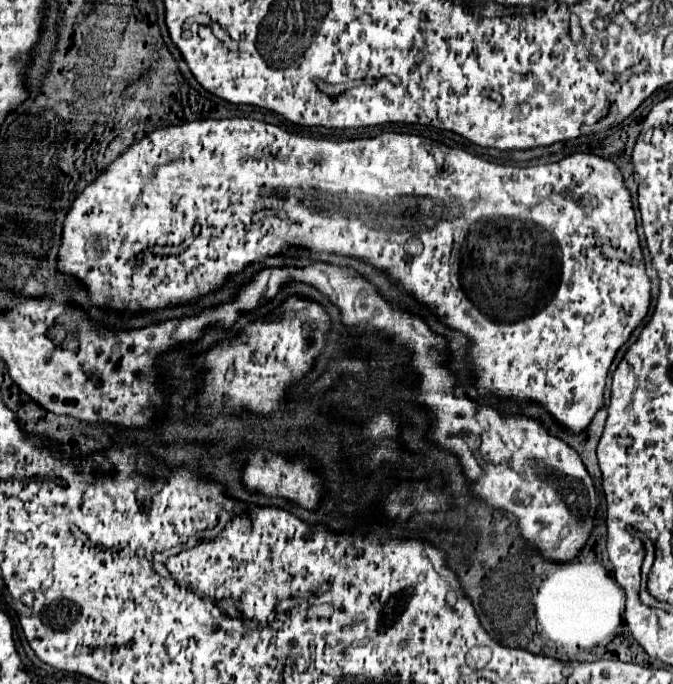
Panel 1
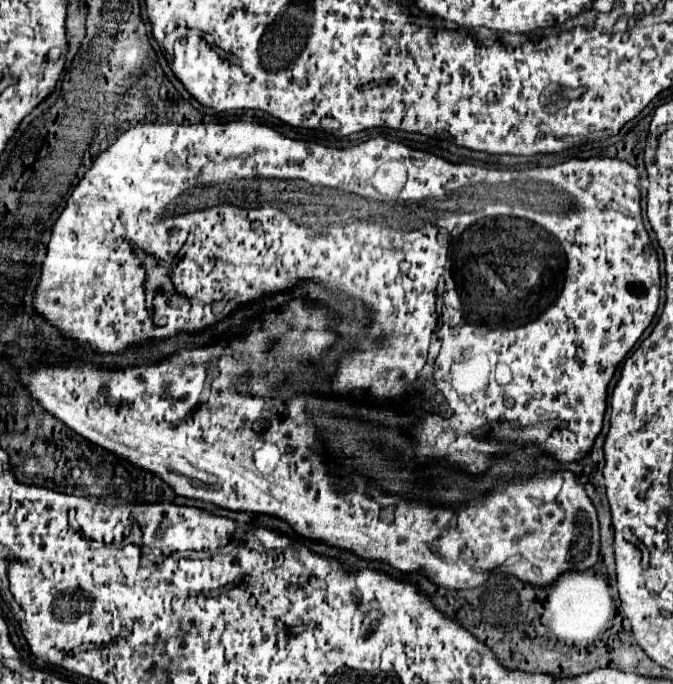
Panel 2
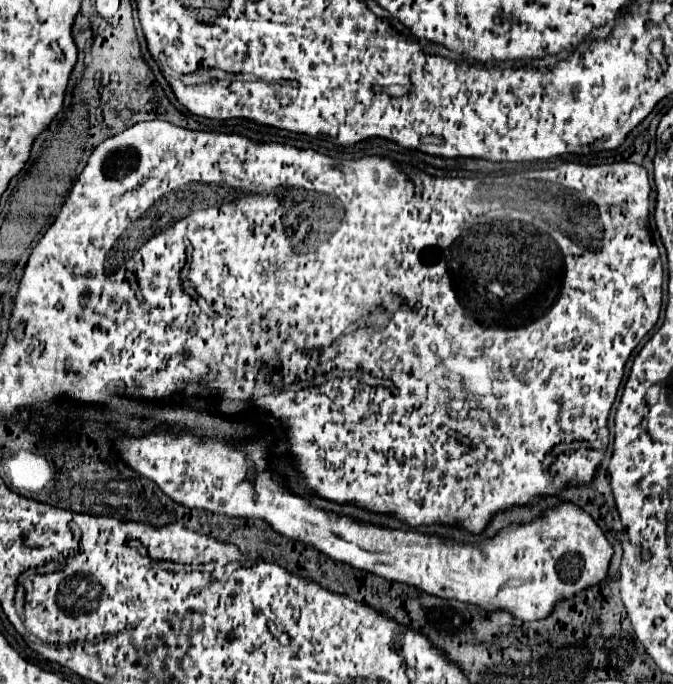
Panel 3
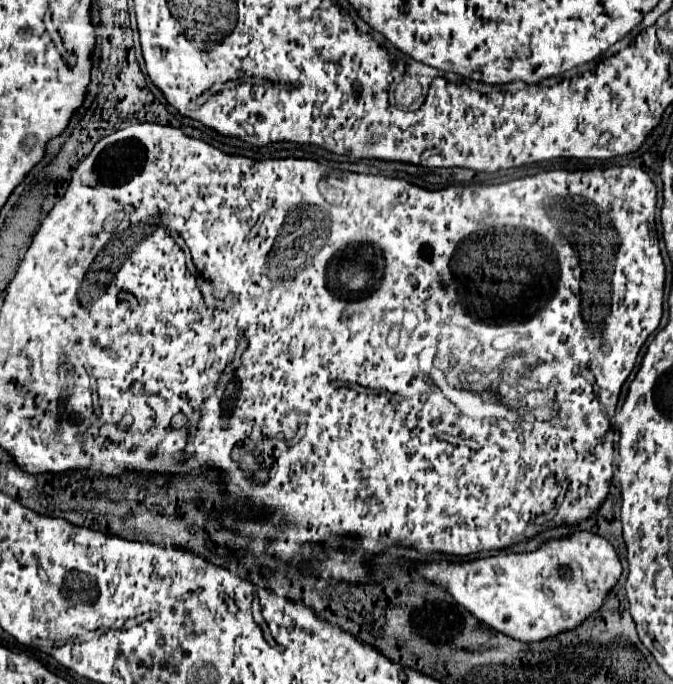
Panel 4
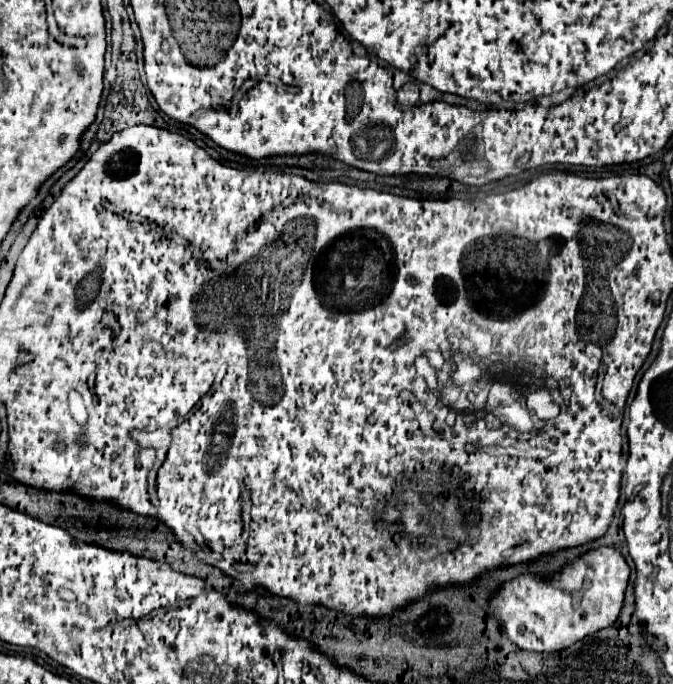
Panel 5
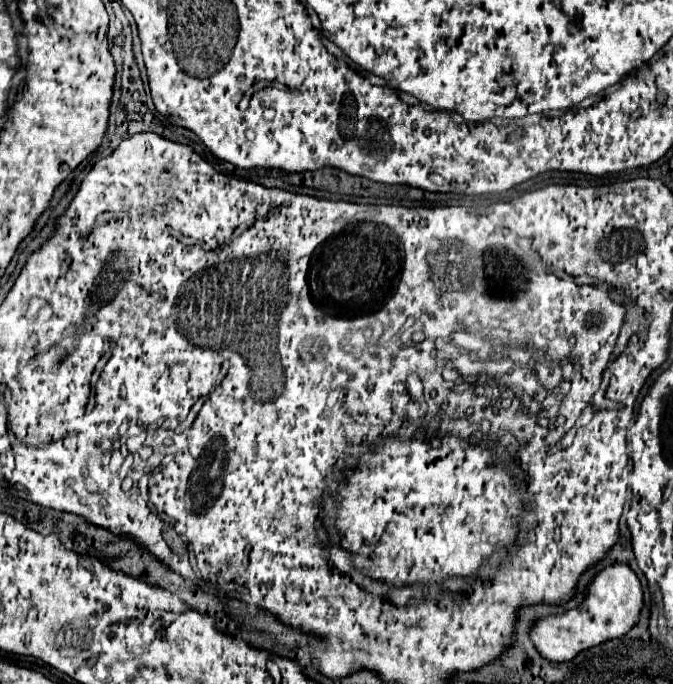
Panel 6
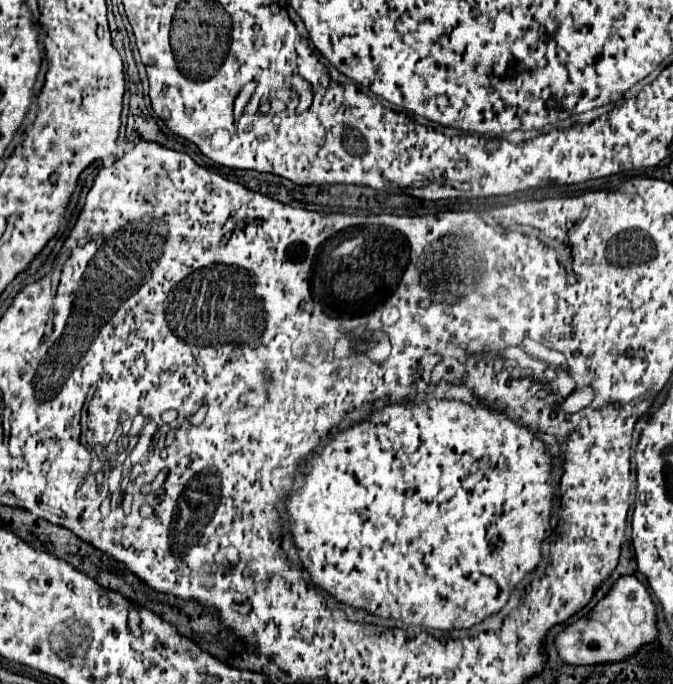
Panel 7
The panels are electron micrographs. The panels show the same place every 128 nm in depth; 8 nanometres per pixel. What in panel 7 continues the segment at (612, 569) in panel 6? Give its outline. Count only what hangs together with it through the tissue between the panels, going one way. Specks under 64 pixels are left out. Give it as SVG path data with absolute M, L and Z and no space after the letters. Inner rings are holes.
M620 576L608 590L608 594L594 606L592 618L580 618L566 626L554 640L558 656L566 664L596 664L618 662L630 656L638 646L656 638L656 608L650 600L646 586L634 576Z

